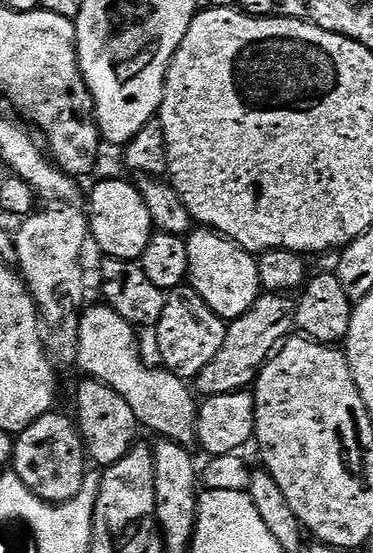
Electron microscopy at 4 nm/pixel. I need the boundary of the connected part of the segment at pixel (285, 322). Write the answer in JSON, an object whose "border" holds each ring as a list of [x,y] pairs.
{"border":[[[266,292],[257,298],[255,304],[239,319],[228,322],[229,329],[220,338],[215,359],[203,367],[195,378],[196,392],[202,398],[221,396],[252,386],[257,380],[262,365],[273,356],[275,350],[290,336],[291,322],[294,320],[294,302],[280,292]]]}

